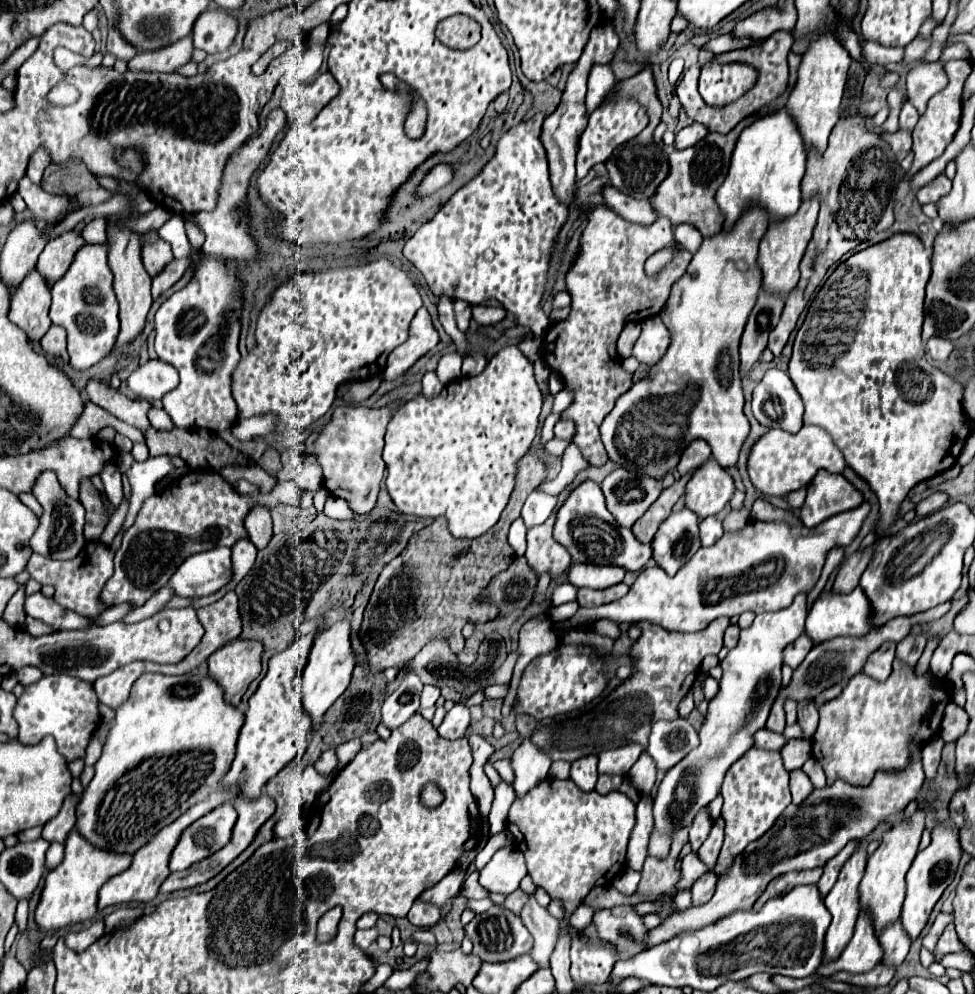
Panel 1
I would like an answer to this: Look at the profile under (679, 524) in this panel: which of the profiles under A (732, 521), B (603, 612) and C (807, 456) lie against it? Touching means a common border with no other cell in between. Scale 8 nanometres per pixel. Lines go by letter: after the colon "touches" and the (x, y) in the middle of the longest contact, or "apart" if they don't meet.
A: apart
B: touches (679, 569)
C: apart

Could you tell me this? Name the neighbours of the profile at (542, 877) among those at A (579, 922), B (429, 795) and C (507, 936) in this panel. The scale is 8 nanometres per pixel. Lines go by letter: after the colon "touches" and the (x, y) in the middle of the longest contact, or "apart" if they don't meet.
A: touches (572, 912)
B: apart
C: apart

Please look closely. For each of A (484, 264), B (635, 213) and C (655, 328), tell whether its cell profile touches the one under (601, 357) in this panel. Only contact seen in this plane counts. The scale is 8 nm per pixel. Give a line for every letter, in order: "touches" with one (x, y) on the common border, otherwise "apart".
A: touches (545, 331)
B: touches (629, 220)
C: touches (649, 316)

